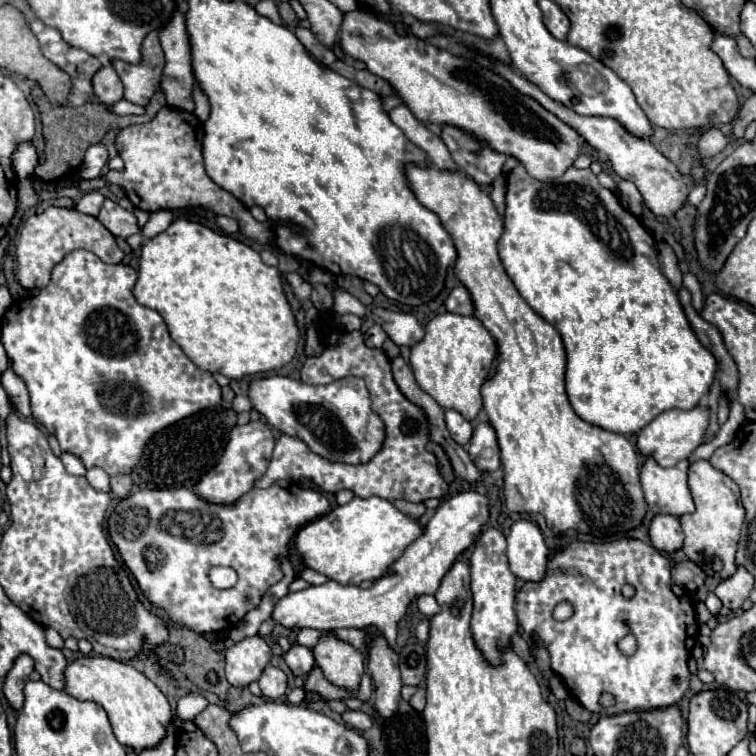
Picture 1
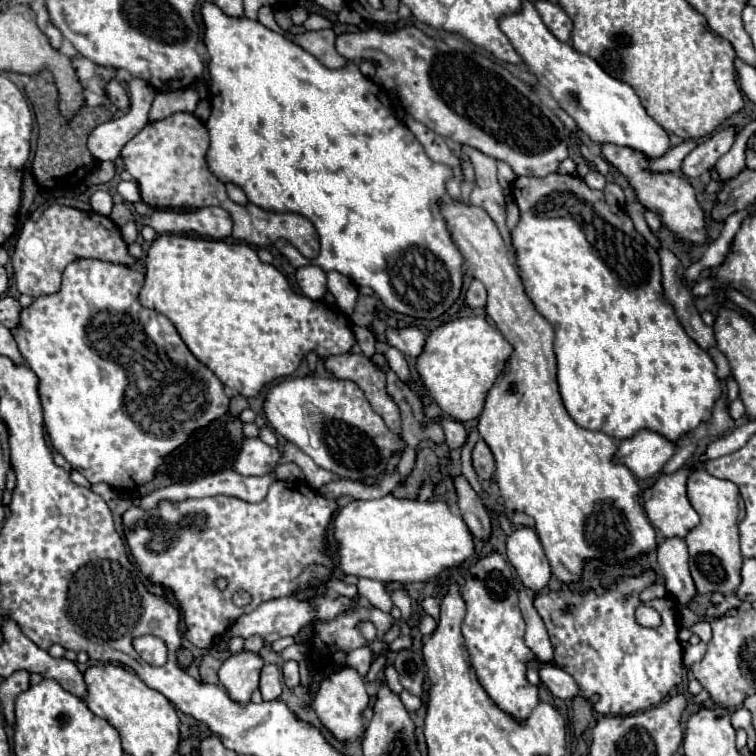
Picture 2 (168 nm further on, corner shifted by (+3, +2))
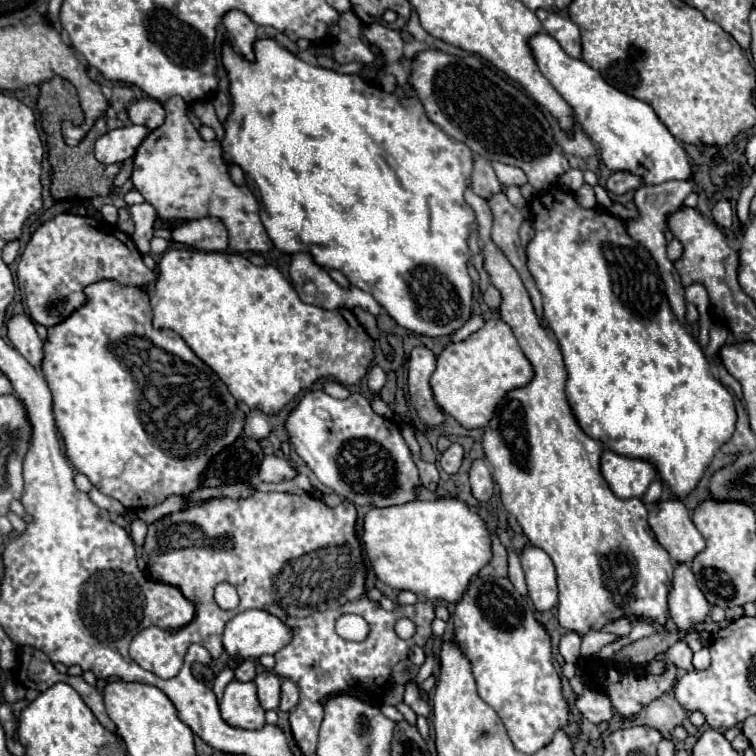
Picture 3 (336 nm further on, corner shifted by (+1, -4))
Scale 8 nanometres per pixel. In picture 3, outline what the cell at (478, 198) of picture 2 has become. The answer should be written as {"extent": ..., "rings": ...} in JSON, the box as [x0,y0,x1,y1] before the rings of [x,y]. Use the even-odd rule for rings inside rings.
{"extent":[488,193,550,333],"rings":[[[498,193],[498,195],[492,195],[488,199],[490,203],[490,209],[492,209],[492,215],[494,215],[494,227],[492,227],[492,241],[496,247],[502,249],[502,253],[506,255],[506,259],[510,261],[510,265],[518,271],[524,287],[528,289],[530,293],[530,299],[532,299],[532,305],[536,309],[536,315],[538,319],[542,321],[544,329],[550,333],[546,321],[544,321],[544,315],[542,315],[542,295],[526,267],[526,249],[520,245],[520,237],[518,237],[518,229],[524,221],[530,221],[532,219],[532,213],[530,213],[530,207],[526,209],[518,209],[514,207],[504,193]]]}

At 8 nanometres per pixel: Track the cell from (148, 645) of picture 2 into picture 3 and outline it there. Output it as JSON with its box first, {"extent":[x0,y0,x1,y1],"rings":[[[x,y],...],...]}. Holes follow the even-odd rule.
{"extent":[130,493,434,755],"rings":[[[254,493],[248,499],[240,499],[240,501],[234,501],[228,497],[210,499],[198,507],[172,513],[160,519],[160,529],[158,529],[158,523],[148,525],[144,557],[150,565],[152,579],[178,587],[188,601],[196,603],[196,617],[192,619],[192,623],[177,631],[164,631],[156,626],[140,631],[130,643],[130,657],[142,669],[162,679],[172,679],[178,675],[186,651],[192,643],[206,647],[214,659],[220,657],[220,653],[224,651],[222,647],[224,625],[236,613],[242,613],[246,609],[264,609],[276,615],[280,621],[294,628],[294,639],[292,639],[292,645],[282,647],[274,655],[276,657],[274,671],[280,677],[292,679],[302,693],[302,701],[298,703],[296,709],[290,711],[290,727],[292,727],[292,735],[294,735],[298,749],[304,755],[312,755],[316,751],[316,735],[324,717],[326,699],[330,699],[330,695],[344,693],[354,685],[364,685],[366,693],[370,695],[382,695],[390,679],[392,667],[398,661],[404,661],[408,657],[408,651],[412,645],[422,647],[432,635],[432,629],[430,629],[430,623],[434,619],[432,605],[428,603],[416,603],[414,607],[398,605],[394,611],[386,611],[380,607],[380,603],[374,603],[368,599],[366,561],[360,549],[360,541],[356,537],[356,519],[358,519],[356,507],[350,501],[342,501],[338,507],[332,509],[324,505],[320,499],[314,499],[312,495],[300,497],[300,495],[288,495],[288,493]],[[220,581],[232,583],[240,595],[240,605],[234,611],[222,611],[214,601],[214,587]],[[330,611],[334,611],[334,619],[336,619],[336,611],[338,615],[340,612],[361,612],[366,623],[370,625],[368,637],[356,643],[356,641],[346,641],[340,635],[334,635],[332,633],[334,627],[330,627],[330,619],[326,621],[326,613]],[[400,617],[410,617],[416,623],[416,635],[408,641],[400,639],[394,631],[394,623]]]}

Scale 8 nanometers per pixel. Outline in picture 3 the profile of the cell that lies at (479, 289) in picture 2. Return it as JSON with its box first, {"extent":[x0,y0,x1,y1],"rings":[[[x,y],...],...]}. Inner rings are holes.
{"extent":[484,285,502,311],"rings":[[[488,285],[486,293],[484,293],[484,303],[486,303],[492,311],[496,311],[496,309],[500,307],[500,303],[502,303],[502,295],[500,295],[500,291],[498,291],[494,285]]]}

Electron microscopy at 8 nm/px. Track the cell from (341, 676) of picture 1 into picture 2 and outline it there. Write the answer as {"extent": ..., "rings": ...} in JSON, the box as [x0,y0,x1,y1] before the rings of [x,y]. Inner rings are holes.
{"extent":[314,667,368,741],"rings":[[[342,667],[340,671],[330,673],[328,677],[322,679],[320,689],[314,697],[314,709],[326,729],[330,729],[338,739],[342,741],[354,741],[364,733],[364,723],[362,723],[362,711],[368,707],[368,693],[364,689],[364,681],[360,673],[352,667]]]}

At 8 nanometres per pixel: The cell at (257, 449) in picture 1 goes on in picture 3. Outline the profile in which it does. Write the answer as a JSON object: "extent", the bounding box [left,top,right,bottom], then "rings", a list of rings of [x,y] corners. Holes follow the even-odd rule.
{"extent":[260,455,298,483],"rings":[[[268,455],[264,457],[264,463],[260,465],[260,479],[270,483],[280,483],[286,479],[294,479],[298,471],[292,467],[292,463],[286,457]]]}

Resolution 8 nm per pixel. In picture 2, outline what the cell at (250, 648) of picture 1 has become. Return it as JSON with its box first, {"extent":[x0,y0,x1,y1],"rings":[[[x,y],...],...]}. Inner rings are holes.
{"extent":[220,649,264,703],"rings":[[[242,649],[240,653],[230,655],[220,667],[220,683],[228,691],[230,697],[238,703],[250,701],[254,689],[258,689],[260,671],[264,667],[264,659],[258,653]]]}

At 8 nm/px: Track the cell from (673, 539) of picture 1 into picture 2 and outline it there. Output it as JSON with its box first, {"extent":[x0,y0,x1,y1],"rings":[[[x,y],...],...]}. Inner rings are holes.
{"extent":[656,537,694,605],"rings":[[[666,537],[658,543],[656,551],[668,593],[676,599],[678,605],[688,605],[694,597],[694,581],[688,569],[688,549],[684,539]]]}

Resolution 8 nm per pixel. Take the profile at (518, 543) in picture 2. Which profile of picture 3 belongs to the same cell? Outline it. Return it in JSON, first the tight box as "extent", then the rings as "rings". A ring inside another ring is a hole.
{"extent":[520,545,558,611],"rings":[[[528,545],[520,553],[522,569],[526,575],[528,595],[538,611],[550,611],[558,605],[558,589],[556,589],[556,569],[552,559],[538,547]]]}

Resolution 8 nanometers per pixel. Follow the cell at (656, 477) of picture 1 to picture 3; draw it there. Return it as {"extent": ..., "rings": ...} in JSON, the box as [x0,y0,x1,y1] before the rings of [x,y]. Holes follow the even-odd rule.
{"extent":[648,499,704,565],"rings":[[[678,499],[656,503],[650,511],[648,525],[678,565],[692,563],[692,559],[704,551],[704,537],[696,531],[688,509]]]}

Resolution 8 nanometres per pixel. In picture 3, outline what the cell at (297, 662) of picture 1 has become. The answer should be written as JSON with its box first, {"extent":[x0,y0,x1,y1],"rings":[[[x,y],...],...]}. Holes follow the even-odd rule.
{"extent":[280,679,298,711],"rings":[[[284,679],[282,681],[282,699],[280,699],[280,711],[290,711],[298,705],[298,687],[294,681]]]}

